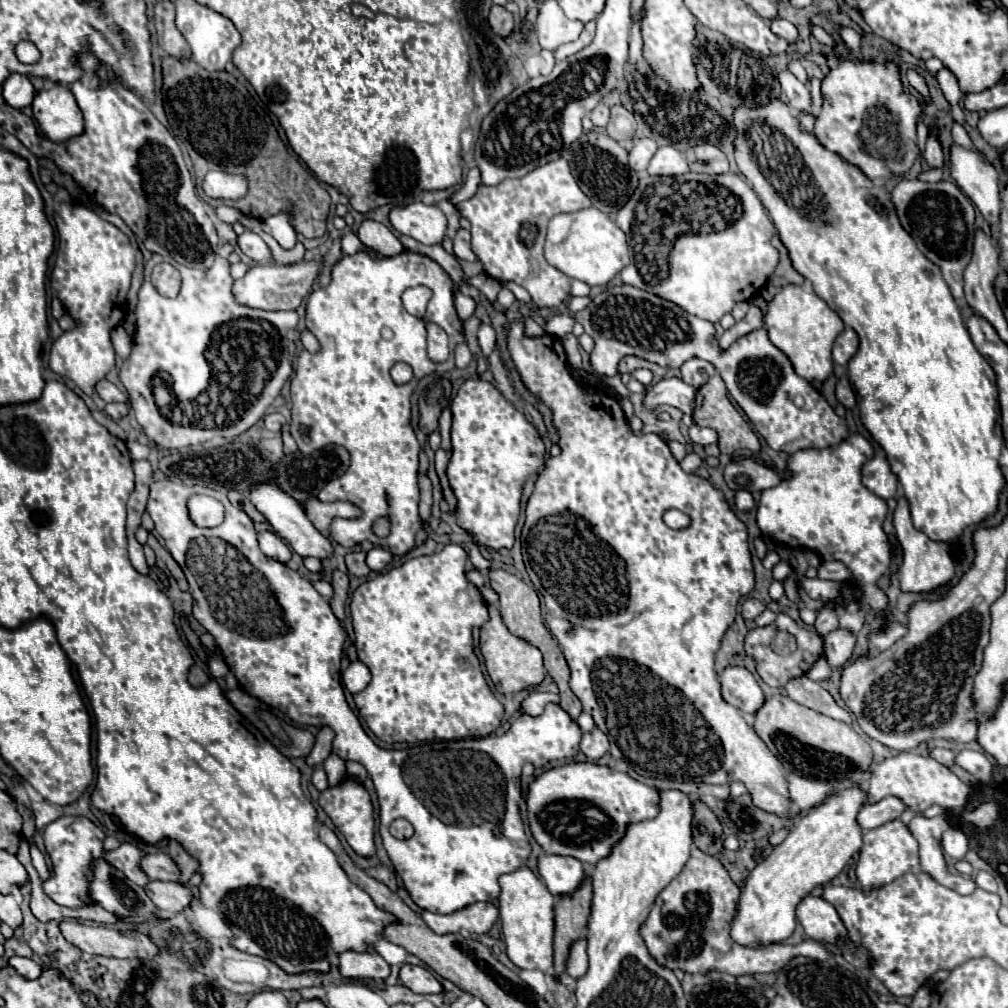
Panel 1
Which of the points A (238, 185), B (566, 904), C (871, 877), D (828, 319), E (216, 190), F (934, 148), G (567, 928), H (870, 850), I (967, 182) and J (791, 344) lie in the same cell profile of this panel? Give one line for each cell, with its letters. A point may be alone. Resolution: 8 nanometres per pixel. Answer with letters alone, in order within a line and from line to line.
A E
B G
C H
D J
F
I

